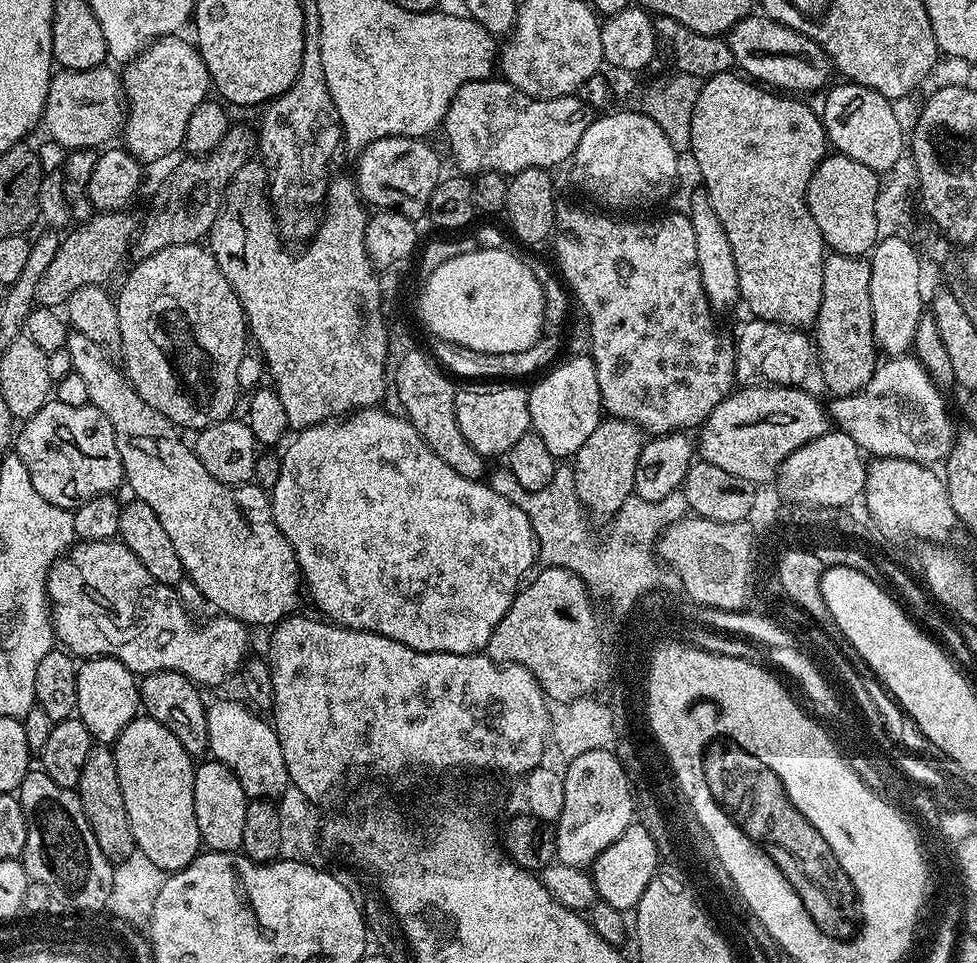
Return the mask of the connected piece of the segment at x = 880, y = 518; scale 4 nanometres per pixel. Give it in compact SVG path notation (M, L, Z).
M876 458L867 465L868 477L865 478L865 486L862 493L862 503L868 507L866 516L881 533L888 536L909 536L912 540L924 540L920 542L940 542L944 532L952 527L957 527L958 521L947 496L947 486L941 473L935 467L910 462L902 458Z

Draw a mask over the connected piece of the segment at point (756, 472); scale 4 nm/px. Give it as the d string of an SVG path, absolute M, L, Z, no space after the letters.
M800 386L737 387L700 425L699 459L753 486L777 479L790 454L830 428L825 405L803 390Z

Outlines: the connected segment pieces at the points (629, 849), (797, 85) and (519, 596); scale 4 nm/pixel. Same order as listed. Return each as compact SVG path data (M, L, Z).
M631 823L617 841L611 842L598 852L596 860L590 865L590 875L597 897L622 913L631 913L647 892L647 886L661 864L662 859L649 831L640 823Z
M749 14L739 20L726 33L726 39L736 59L735 67L753 81L772 90L783 90L788 94L816 92L829 83L828 75L833 75L834 72L832 61L828 59L822 46L818 46L818 42L763 14Z
M541 567L539 571L516 593L510 610L502 614L502 622L494 626L494 634L490 634L486 654L496 664L517 664L530 670L543 691L559 697L560 700L566 700L587 691L599 680L599 675L602 674L600 648L606 640L604 636L600 636L600 628L596 625L596 612L592 609L594 600L583 578L565 568Z

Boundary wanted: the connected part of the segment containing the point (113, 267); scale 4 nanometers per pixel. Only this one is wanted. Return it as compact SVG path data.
M131 211L100 212L93 215L87 222L75 225L76 229L67 237L61 239L58 254L46 266L46 274L42 274L42 282L38 282L36 304L48 308L59 309L67 305L70 294L74 290L82 290L82 286L107 285L108 279L115 274L120 262L129 253L134 237L138 231L137 217L131 216Z

